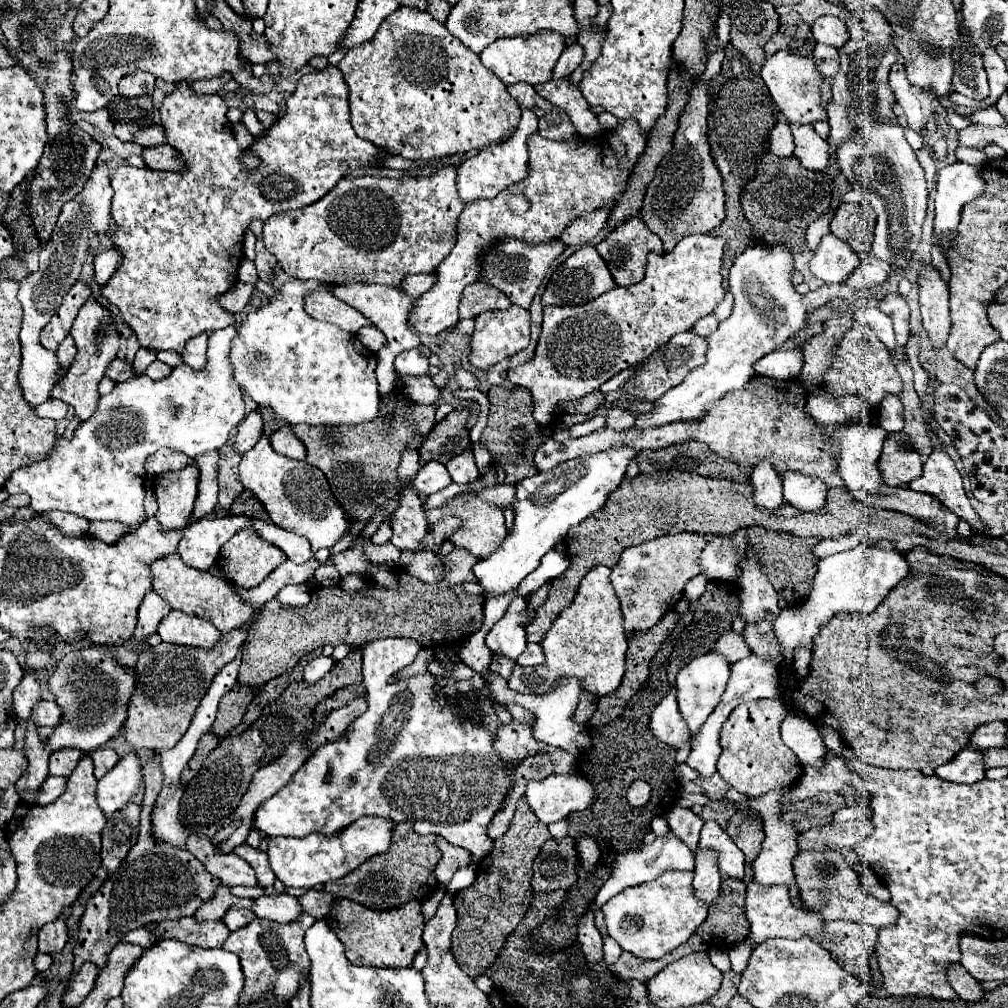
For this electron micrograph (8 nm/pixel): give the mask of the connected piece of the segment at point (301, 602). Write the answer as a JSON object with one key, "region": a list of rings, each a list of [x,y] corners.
{"region":[[[298,584],[298,586],[284,586],[278,594],[276,594],[276,600],[280,604],[286,604],[286,606],[294,606],[294,608],[300,608],[300,606],[306,606],[310,602],[310,588],[306,584]]]}

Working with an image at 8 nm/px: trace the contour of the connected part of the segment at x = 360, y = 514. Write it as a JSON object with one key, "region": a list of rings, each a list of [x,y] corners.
{"region":[[[396,388],[392,392],[392,398],[382,398],[380,418],[376,418],[376,422],[366,422],[364,426],[308,426],[308,424],[292,426],[296,438],[306,446],[308,452],[306,462],[324,472],[324,476],[332,486],[332,492],[336,492],[336,500],[342,502],[340,506],[344,506],[348,516],[356,520],[356,526],[350,530],[348,538],[342,538],[330,550],[332,556],[344,552],[352,544],[354,536],[362,530],[364,522],[372,520],[378,508],[386,512],[384,518],[390,518],[394,514],[394,510],[398,508],[398,492],[400,492],[400,482],[396,476],[400,452],[406,446],[410,448],[420,446],[420,442],[414,440],[414,432],[420,432],[424,438],[434,426],[434,414],[436,406],[420,406],[416,402],[410,402]]]}

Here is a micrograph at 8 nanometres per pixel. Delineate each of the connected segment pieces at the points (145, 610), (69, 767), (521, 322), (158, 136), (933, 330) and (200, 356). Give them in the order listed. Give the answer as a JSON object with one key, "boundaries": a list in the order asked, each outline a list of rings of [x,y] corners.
{"boundaries":[[[[150,592],[148,598],[144,598],[144,602],[140,604],[136,632],[124,646],[130,648],[130,650],[138,650],[140,652],[142,644],[146,642],[146,638],[156,634],[158,624],[168,616],[168,612],[170,612],[170,606],[156,592]]],[[[64,748],[64,750],[54,752],[50,756],[50,774],[52,776],[64,776],[64,778],[68,778],[72,774],[72,770],[76,768],[76,764],[80,762],[80,758],[82,758],[80,750]]],[[[512,304],[508,310],[490,310],[486,312],[486,328],[474,328],[474,334],[470,338],[468,362],[478,370],[490,370],[504,358],[528,346],[528,338],[530,338],[530,312],[526,308]]],[[[160,124],[148,126],[144,130],[139,130],[134,133],[133,142],[142,144],[142,146],[158,146],[158,144],[164,144],[166,142],[166,136],[164,128]]],[[[924,266],[920,282],[920,312],[932,350],[940,350],[951,330],[948,286],[932,266]]],[[[198,334],[192,340],[188,340],[182,352],[184,364],[188,364],[194,370],[202,370],[206,366],[206,348],[208,348],[208,334]]]]}

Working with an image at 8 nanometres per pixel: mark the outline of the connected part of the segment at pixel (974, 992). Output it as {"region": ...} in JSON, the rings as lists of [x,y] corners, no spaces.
{"region":[[[950,964],[946,970],[946,976],[950,986],[956,990],[956,994],[968,1002],[976,1002],[984,994],[984,990],[980,988],[980,982],[972,978],[962,964]]]}

